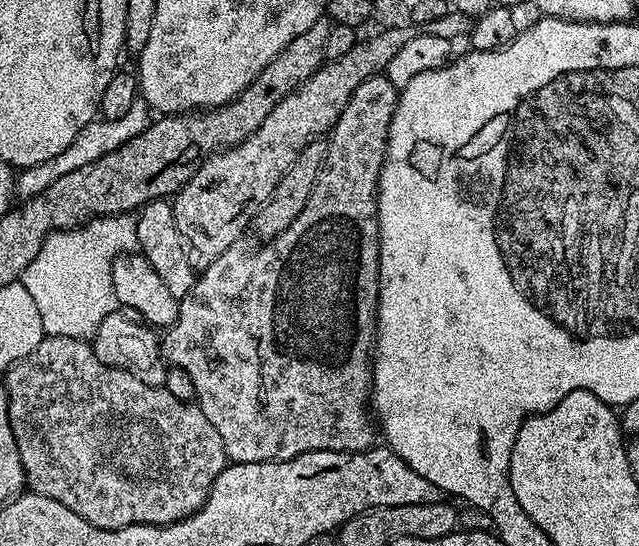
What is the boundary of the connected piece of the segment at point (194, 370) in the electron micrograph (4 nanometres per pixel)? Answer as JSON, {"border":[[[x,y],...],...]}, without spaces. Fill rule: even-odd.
{"border":[[[379,74],[372,76],[358,86],[354,90],[354,94],[350,94],[350,102],[346,102],[346,106],[342,110],[342,114],[338,118],[338,122],[328,133],[326,143],[326,158],[322,162],[322,166],[318,170],[318,178],[314,182],[314,190],[310,190],[310,198],[306,198],[306,206],[302,206],[302,214],[298,214],[298,218],[294,218],[294,222],[290,222],[290,226],[286,230],[282,230],[274,237],[273,240],[261,243],[261,248],[240,248],[239,243],[234,243],[227,248],[220,256],[211,257],[207,261],[208,269],[201,271],[197,275],[194,286],[190,286],[190,290],[186,295],[179,297],[180,309],[178,310],[178,318],[171,326],[166,329],[162,336],[162,356],[165,361],[173,368],[181,368],[190,374],[190,382],[194,382],[194,390],[196,391],[195,403],[202,410],[202,414],[206,414],[206,418],[210,418],[210,426],[214,426],[214,430],[218,430],[218,438],[222,438],[222,446],[224,447],[224,455],[233,464],[249,464],[250,462],[270,462],[271,460],[292,460],[295,456],[301,456],[307,452],[317,452],[318,450],[330,450],[331,452],[365,452],[367,448],[373,447],[378,440],[378,428],[374,423],[373,413],[370,411],[370,393],[372,391],[372,353],[376,342],[376,303],[378,302],[378,286],[380,285],[380,223],[378,222],[378,202],[376,201],[376,191],[378,190],[378,182],[380,181],[380,171],[382,170],[382,162],[386,156],[386,146],[388,145],[388,135],[390,134],[390,122],[394,118],[394,110],[396,109],[396,98],[398,90],[388,80],[387,75]]]}

